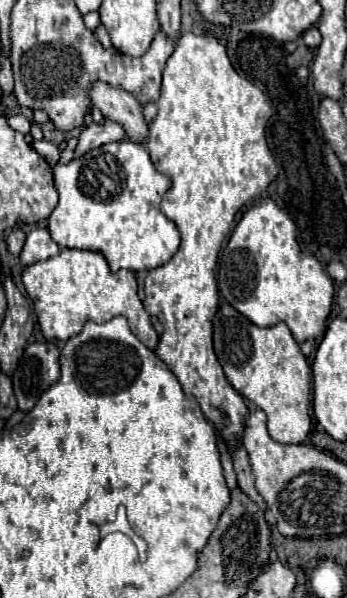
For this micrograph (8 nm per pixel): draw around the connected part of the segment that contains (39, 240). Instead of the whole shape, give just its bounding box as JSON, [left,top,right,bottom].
[20,229,60,265]

